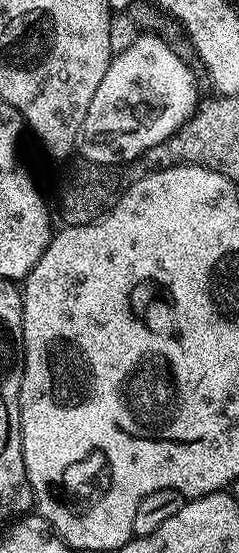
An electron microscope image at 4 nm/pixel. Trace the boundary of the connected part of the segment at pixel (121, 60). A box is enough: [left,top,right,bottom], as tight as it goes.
[79,35,197,165]

